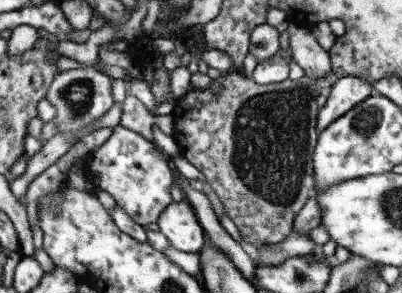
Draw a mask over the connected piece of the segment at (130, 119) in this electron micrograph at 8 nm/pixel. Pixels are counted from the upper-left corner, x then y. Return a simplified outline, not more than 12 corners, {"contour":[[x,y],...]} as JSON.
{"contour":[[129,93],[118,125],[153,142],[153,115]]}

